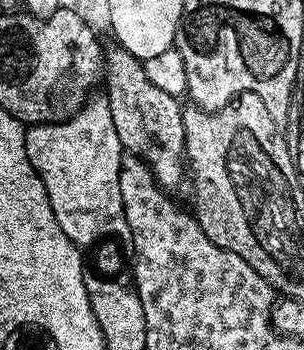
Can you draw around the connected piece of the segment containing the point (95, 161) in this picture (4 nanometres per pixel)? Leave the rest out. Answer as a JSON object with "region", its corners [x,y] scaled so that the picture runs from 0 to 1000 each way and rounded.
{"region":[[[342,274],[316,277],[283,286],[280,303],[230,346],[102,357],[82,374],[89,454],[102,454],[102,477],[115,477],[155,546],[168,603],[181,603],[181,629],[194,634],[194,649],[207,649],[207,671],[220,671],[220,683],[234,683],[247,703],[276,691],[316,703],[349,686],[342,677],[395,683],[414,674],[424,643],[405,603],[405,557],[391,557],[391,489],[405,429],[391,386],[378,374],[378,351],[365,340],[355,286]]]}

